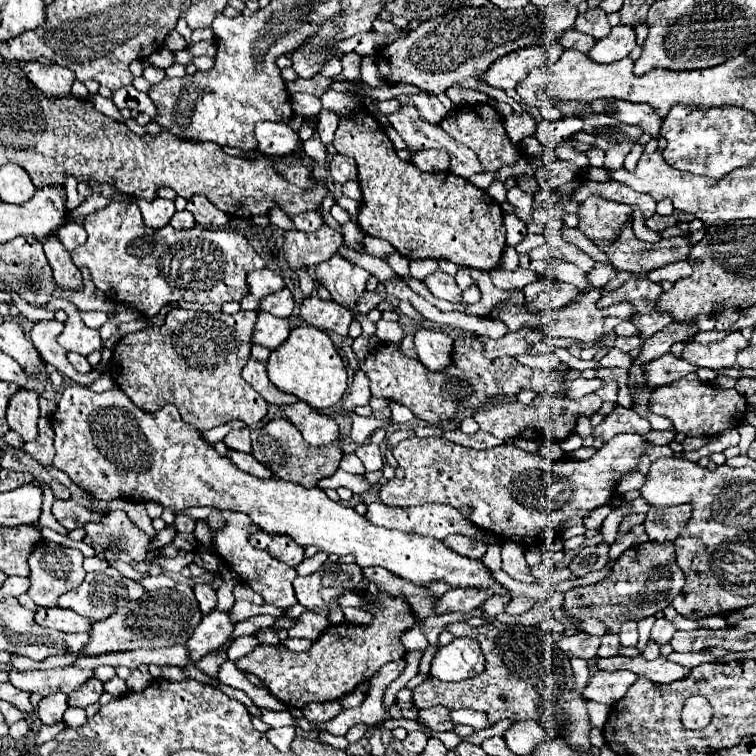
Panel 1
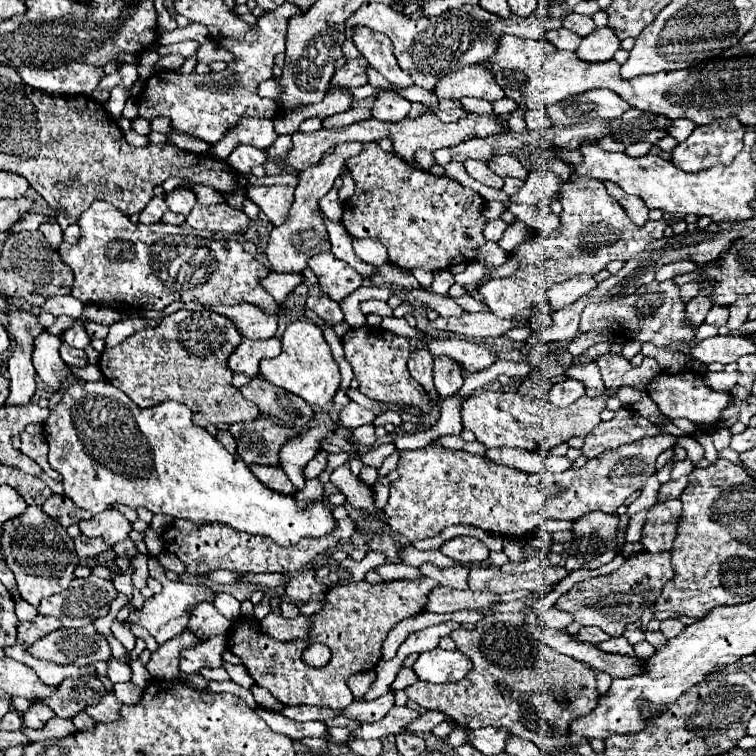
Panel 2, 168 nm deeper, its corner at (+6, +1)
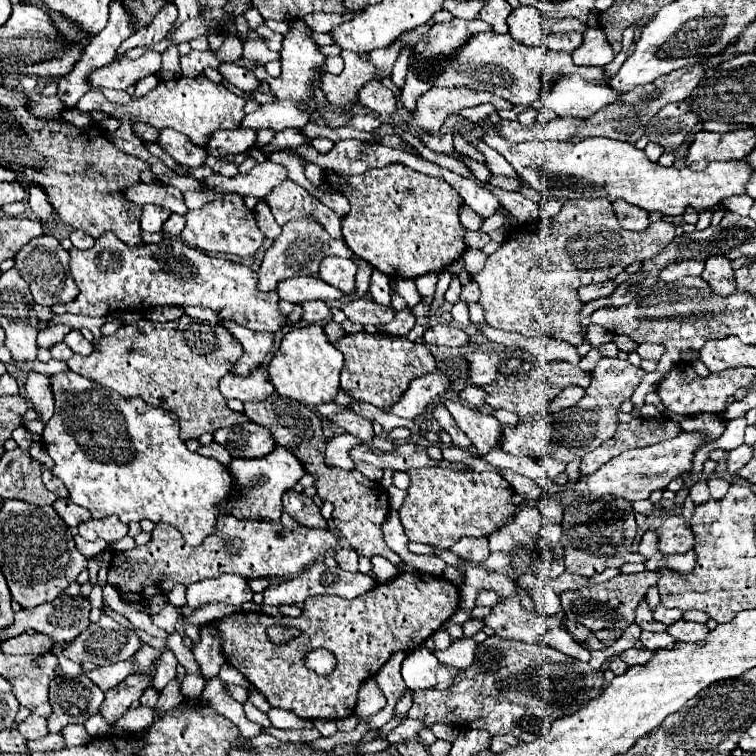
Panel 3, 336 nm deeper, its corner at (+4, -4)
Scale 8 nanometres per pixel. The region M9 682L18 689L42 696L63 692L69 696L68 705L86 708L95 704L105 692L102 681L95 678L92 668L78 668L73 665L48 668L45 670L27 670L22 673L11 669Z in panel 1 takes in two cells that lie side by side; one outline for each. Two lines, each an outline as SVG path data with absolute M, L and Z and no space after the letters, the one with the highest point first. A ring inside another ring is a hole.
M73 665L48 668L45 670L27 670L22 673L11 669L8 672L9 682L18 689L42 696L63 692L70 696L85 681L95 678L92 668L78 668Z
M92 678L80 685L79 689L72 692L68 698L68 705L86 708L90 704L95 704L100 699L100 695L105 692L102 681Z

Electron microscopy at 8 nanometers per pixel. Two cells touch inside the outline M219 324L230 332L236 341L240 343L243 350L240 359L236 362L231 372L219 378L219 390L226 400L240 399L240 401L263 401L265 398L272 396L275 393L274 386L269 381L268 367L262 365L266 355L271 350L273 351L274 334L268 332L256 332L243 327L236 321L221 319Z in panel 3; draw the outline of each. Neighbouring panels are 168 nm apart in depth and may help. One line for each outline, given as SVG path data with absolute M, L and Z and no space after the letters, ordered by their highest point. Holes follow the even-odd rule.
M220 318L219 324L222 324L235 337L243 350L243 354L231 372L246 375L252 368L264 363L268 352L273 351L272 345L275 338L273 333L251 331L236 321L228 319Z
M257 365L246 375L229 372L219 378L219 390L226 400L263 401L275 393L269 381L268 367Z

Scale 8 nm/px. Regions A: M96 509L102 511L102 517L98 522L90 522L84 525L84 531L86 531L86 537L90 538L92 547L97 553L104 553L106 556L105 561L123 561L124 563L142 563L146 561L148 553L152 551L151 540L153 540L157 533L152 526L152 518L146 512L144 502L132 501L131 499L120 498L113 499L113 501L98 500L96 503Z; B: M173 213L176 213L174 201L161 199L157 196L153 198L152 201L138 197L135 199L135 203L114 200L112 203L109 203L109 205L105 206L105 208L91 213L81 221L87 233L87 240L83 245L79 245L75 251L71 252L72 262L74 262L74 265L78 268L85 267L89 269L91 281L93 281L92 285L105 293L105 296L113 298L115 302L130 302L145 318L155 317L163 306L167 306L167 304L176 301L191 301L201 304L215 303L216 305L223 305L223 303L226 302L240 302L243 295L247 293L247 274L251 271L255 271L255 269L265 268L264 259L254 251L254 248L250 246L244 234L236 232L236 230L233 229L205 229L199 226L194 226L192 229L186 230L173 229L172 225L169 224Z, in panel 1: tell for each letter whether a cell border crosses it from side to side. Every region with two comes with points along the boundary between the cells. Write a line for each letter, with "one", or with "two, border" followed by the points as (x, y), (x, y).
A: two, border (103, 516), (110, 510), (122, 510), (151, 539)
B: two, border (135, 202), (142, 221), (149, 228), (160, 228), (168, 224)

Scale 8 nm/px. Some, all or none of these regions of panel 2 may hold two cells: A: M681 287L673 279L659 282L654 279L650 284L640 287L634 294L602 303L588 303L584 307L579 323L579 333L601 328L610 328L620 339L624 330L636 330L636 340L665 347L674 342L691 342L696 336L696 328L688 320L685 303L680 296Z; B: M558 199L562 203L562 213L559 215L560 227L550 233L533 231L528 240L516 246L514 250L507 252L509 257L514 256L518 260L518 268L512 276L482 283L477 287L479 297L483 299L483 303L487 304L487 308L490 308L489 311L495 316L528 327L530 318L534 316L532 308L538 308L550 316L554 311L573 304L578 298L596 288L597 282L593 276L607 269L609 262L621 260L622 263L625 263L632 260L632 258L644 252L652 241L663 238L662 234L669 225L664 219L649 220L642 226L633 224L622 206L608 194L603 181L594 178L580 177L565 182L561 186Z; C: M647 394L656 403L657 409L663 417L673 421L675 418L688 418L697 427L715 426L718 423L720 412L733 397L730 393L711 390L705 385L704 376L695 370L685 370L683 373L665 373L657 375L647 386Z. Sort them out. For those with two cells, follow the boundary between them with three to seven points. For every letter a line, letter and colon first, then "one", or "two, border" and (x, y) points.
A: one
B: two, border (592, 277), (588, 273), (580, 273), (554, 283), (548, 290), (547, 301), (555, 310)
C: one

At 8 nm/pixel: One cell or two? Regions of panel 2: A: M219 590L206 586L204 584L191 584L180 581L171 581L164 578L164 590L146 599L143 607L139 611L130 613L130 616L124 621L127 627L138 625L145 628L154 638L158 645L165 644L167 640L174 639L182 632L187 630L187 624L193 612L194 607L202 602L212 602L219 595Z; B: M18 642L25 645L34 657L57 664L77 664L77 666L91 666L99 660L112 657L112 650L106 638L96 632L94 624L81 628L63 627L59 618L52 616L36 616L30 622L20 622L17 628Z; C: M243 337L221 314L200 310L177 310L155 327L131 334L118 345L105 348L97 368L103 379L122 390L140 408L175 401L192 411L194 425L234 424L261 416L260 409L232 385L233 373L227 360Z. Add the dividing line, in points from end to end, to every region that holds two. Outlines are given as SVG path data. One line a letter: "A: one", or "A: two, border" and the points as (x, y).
A: one
B: two, border (63, 627), (46, 633), (33, 644), (26, 646)
C: one

